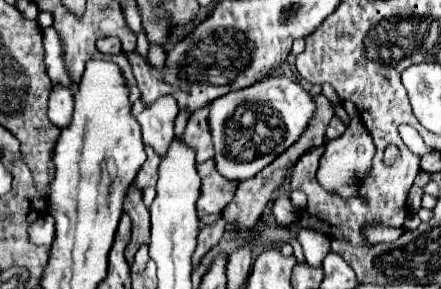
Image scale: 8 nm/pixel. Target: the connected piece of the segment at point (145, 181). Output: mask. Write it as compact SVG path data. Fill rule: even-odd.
M146 147L146 155L148 155L148 159L146 159L144 165L140 167L140 171L138 171L138 175L136 175L136 181L134 181L140 189L154 185L156 179L158 179L160 155L156 155L156 151L152 151L152 147Z

